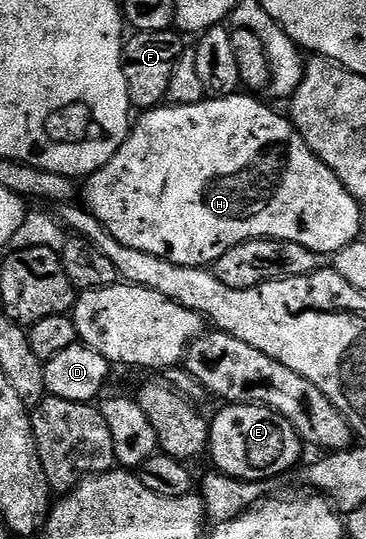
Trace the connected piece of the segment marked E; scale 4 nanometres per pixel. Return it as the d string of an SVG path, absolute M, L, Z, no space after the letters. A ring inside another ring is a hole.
M228 404L221 408L216 417L211 417L208 430L208 452L216 463L215 471L239 480L269 482L299 462L302 441L282 414L260 404Z

